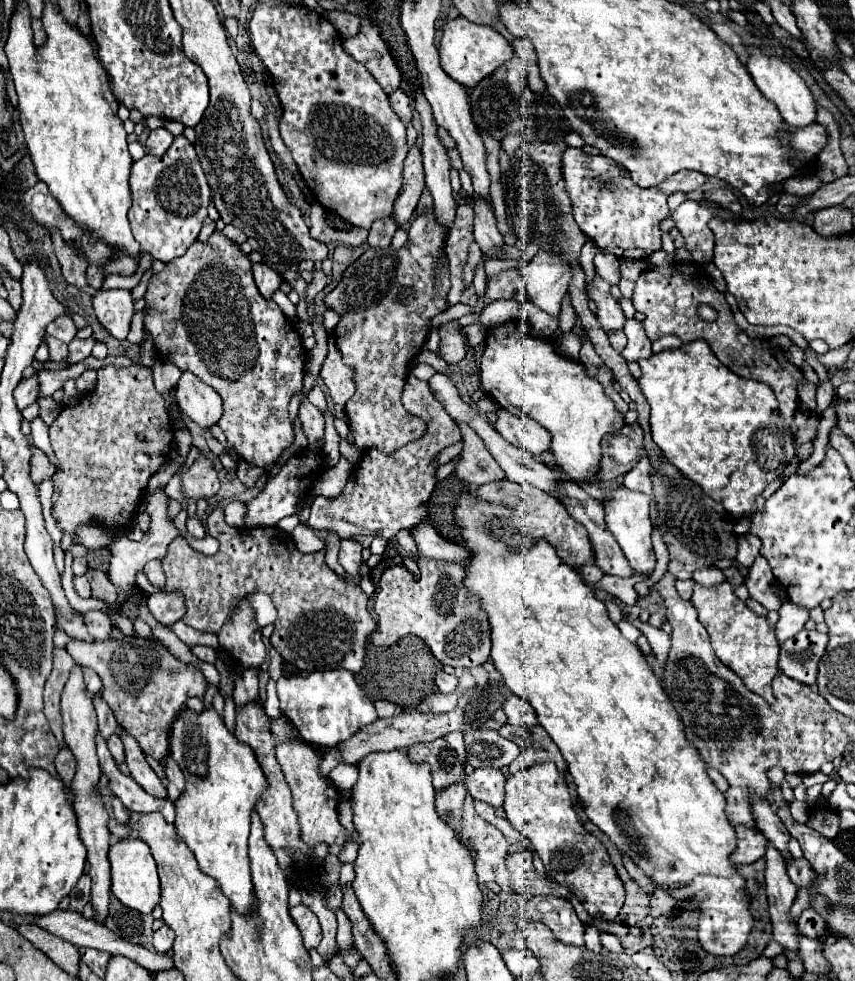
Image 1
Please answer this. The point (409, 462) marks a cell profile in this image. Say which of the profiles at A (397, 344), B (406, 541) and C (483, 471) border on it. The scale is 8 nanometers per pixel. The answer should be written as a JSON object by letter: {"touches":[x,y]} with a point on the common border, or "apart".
{"A":{"touches":[410,414]},"B":{"touches":[400,530]},"C":{"touches":[459,430]}}

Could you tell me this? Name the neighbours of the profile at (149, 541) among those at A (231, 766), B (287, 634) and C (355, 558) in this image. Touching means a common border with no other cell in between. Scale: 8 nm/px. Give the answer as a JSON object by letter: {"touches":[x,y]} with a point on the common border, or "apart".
{"A":"apart","B":{"touches":[169,544]},"C":"apart"}

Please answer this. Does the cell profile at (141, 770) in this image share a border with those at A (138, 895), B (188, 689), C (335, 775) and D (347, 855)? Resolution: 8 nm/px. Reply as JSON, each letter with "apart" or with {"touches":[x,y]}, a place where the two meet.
{"A":"apart","B":{"touches":[134,738]},"C":"apart","D":"apart"}

